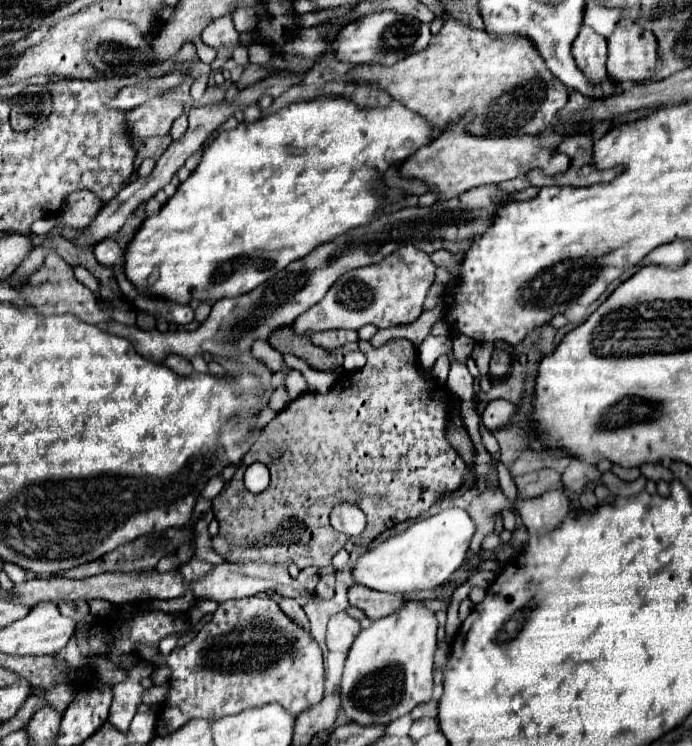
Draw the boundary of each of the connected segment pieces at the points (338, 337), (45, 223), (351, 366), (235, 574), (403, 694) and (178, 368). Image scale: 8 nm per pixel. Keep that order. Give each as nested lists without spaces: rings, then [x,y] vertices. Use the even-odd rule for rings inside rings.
[[[327,330],[327,332],[319,332],[319,334],[311,334],[311,342],[325,350],[335,350],[335,348],[343,346],[345,338],[347,338],[347,342],[359,340],[357,332],[351,332],[351,330]]]
[[[50,216],[34,222],[31,226],[31,233],[37,235],[46,235],[51,229],[59,224],[59,220],[57,223],[55,219],[57,218],[55,218],[54,216]]]
[[[357,350],[357,352],[349,352],[347,356],[345,356],[345,362],[343,362],[343,368],[347,370],[347,372],[355,372],[355,370],[359,370],[359,368],[363,368],[365,366],[365,356]]]
[[[223,562],[219,566],[213,568],[211,574],[203,576],[201,580],[191,584],[191,590],[195,594],[197,600],[215,600],[215,602],[225,602],[231,598],[247,598],[247,596],[255,596],[267,588],[277,588],[281,592],[281,596],[287,598],[303,598],[303,600],[313,600],[313,592],[305,592],[305,586],[299,580],[293,580],[287,572],[287,568],[283,566],[269,566],[269,564],[231,564],[231,562]]]
[[[409,600],[399,612],[371,622],[371,626],[357,636],[339,684],[341,708],[349,722],[361,726],[389,724],[409,714],[415,706],[431,700],[433,654],[437,650],[435,634],[435,612],[427,610],[417,600]]]
[[[171,354],[171,356],[165,360],[165,366],[169,366],[169,368],[171,368],[175,374],[179,374],[179,376],[195,374],[195,370],[193,370],[191,362],[187,362],[187,360],[183,360],[183,358],[175,356],[175,354]]]

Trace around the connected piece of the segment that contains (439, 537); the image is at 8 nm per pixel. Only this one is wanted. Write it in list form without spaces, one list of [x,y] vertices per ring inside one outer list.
[[[451,508],[437,516],[411,524],[407,530],[387,538],[385,542],[371,546],[353,566],[351,574],[355,584],[367,586],[377,592],[413,594],[433,590],[449,580],[449,576],[463,564],[469,550],[469,542],[475,534],[475,524],[467,510]]]

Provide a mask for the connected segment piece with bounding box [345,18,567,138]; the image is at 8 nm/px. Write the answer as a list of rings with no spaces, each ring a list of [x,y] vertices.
[[[445,20],[429,46],[411,58],[393,66],[355,66],[345,76],[349,82],[371,82],[415,110],[432,126],[433,137],[445,130],[449,120],[473,112],[469,134],[505,136],[537,134],[551,126],[559,110],[567,104],[567,88],[549,72],[537,48],[521,36],[491,36],[485,30],[473,30],[459,20]]]

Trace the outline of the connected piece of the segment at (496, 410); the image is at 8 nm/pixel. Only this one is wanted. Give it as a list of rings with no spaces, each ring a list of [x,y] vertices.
[[[491,400],[485,408],[485,412],[481,414],[481,420],[485,424],[487,430],[495,430],[505,426],[515,414],[515,406],[507,400]]]

